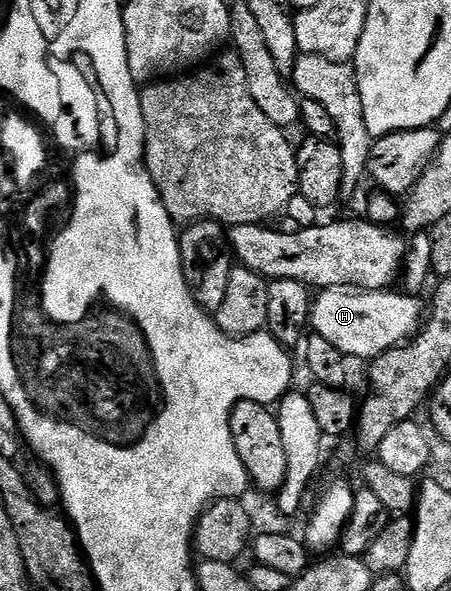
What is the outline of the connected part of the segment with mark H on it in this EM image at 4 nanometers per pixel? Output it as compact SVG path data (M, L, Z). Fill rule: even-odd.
M349 285L322 288L314 296L311 305L309 323L314 334L333 341L333 345L337 345L337 349L341 349L341 353L352 360L370 361L408 342L424 322L425 303L414 294L398 295L391 290L363 291Z

